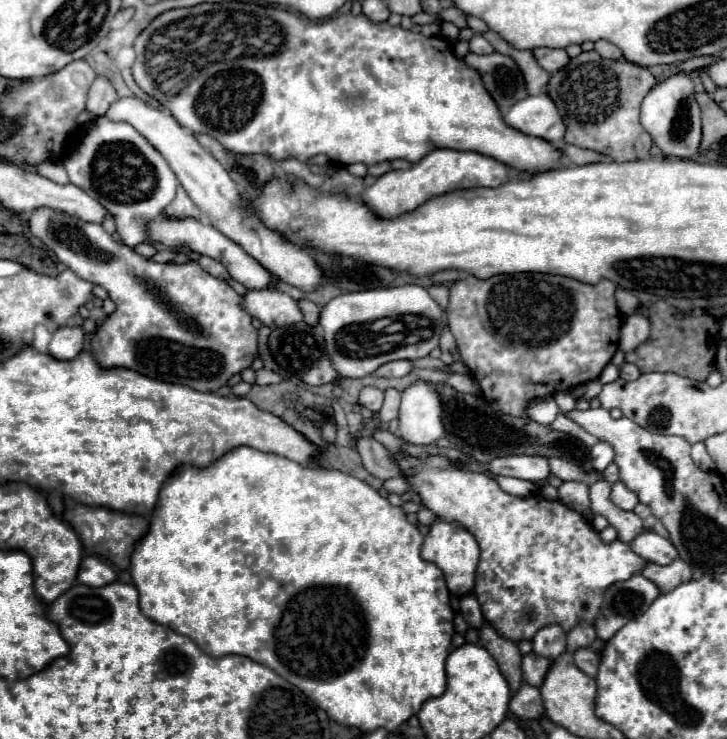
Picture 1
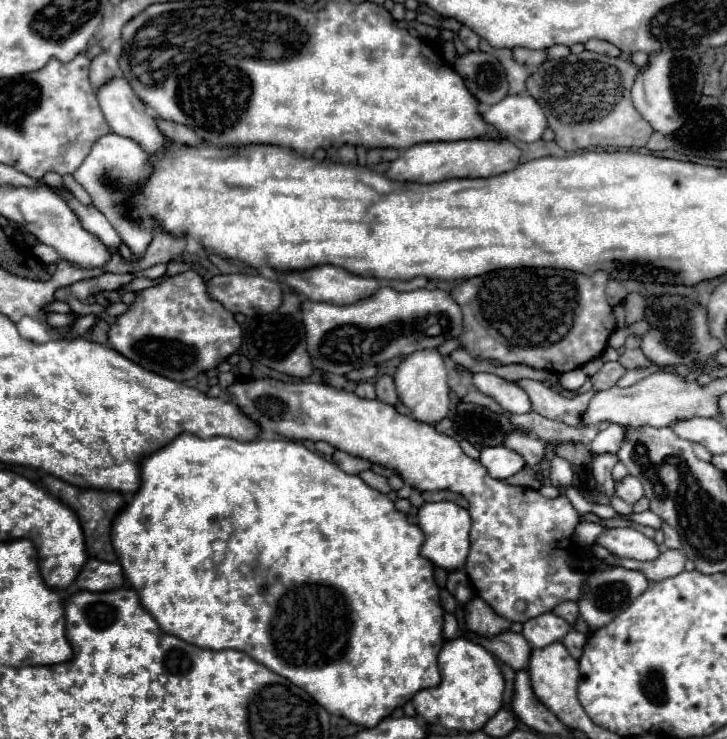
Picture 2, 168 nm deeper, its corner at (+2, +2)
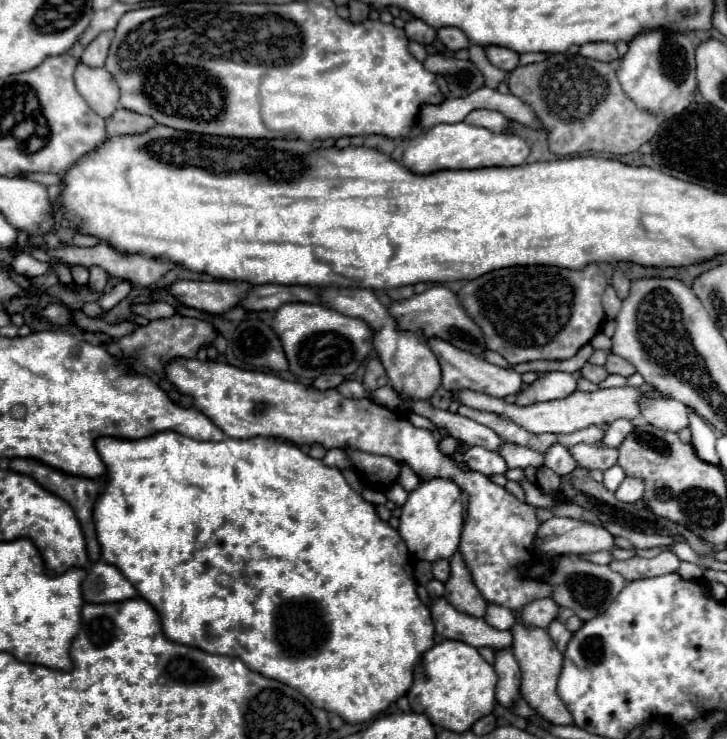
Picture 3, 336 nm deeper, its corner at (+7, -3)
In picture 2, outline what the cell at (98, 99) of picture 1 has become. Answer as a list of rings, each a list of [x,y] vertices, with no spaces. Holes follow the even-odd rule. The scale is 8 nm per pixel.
[[[101,53],[91,61],[91,87],[93,91],[101,89],[105,83],[109,83],[115,77],[115,71],[119,69],[119,61],[111,53]]]

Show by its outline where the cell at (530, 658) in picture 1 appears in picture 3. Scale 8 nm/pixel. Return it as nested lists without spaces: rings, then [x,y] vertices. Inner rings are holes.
[[[434,598],[430,604],[434,628],[438,634],[450,640],[462,640],[474,648],[490,646],[494,650],[508,648],[512,644],[512,634],[500,632],[488,626],[482,618],[458,612],[446,598]]]

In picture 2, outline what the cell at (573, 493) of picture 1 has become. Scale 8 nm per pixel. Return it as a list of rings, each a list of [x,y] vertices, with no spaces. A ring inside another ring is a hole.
[[[553,457],[549,479],[561,493],[565,493],[567,487],[573,485],[573,467],[571,467],[571,463],[561,459],[561,457]]]

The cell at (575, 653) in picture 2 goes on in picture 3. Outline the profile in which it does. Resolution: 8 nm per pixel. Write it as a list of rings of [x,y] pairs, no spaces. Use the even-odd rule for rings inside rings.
[[[552,620],[552,622],[550,622],[548,634],[550,634],[550,638],[554,640],[554,644],[556,644],[556,648],[558,648],[560,652],[564,652],[564,646],[568,644],[568,638],[572,638],[572,632],[570,632],[560,620]]]

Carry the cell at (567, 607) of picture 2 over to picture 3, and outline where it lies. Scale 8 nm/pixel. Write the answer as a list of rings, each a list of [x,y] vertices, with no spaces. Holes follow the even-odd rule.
[[[536,598],[522,608],[522,622],[546,628],[558,616],[558,604],[552,598]]]

